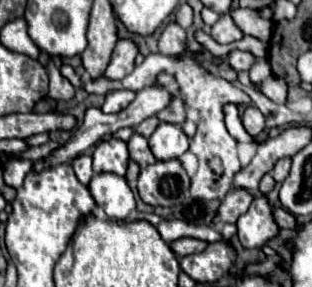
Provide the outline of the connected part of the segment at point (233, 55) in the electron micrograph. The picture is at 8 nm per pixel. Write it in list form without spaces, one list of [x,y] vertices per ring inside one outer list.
[[[232,50],[228,54],[228,62],[230,66],[236,70],[236,72],[244,72],[244,70],[250,70],[250,66],[254,64],[254,56],[250,52],[244,52],[244,50]]]

